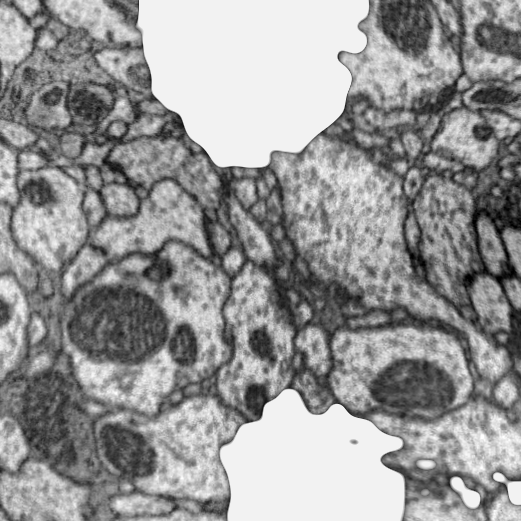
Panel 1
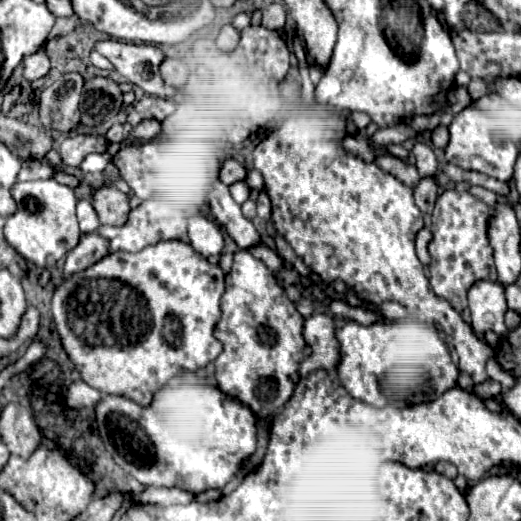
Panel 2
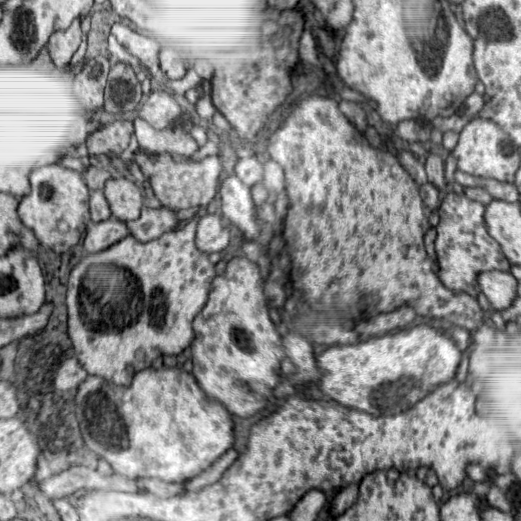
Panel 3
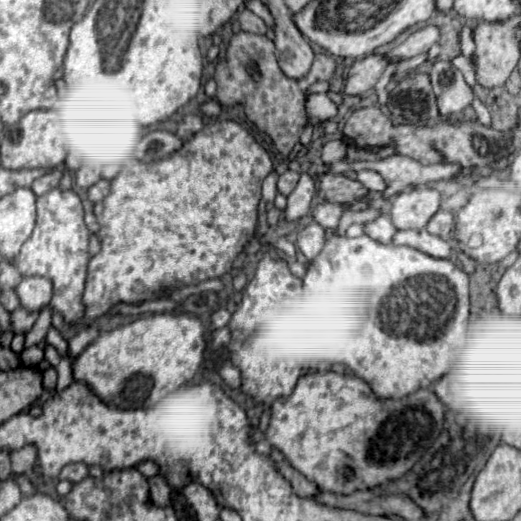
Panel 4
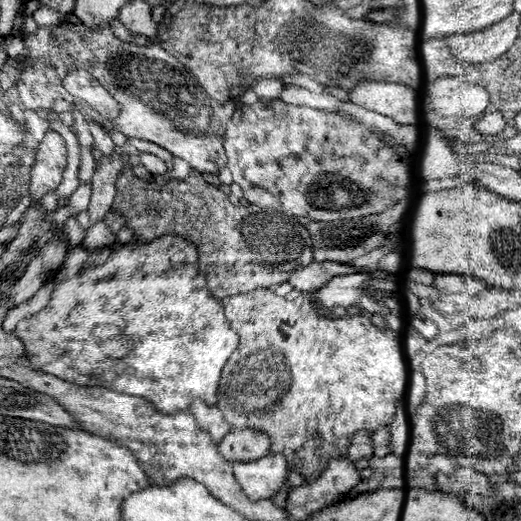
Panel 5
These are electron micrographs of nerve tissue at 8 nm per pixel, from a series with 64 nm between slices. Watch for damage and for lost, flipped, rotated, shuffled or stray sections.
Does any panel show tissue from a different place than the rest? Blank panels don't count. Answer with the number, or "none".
5

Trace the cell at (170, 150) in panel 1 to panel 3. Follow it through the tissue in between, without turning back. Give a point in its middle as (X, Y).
(181, 185)

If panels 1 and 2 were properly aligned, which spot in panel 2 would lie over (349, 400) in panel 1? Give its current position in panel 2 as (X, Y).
(363, 393)

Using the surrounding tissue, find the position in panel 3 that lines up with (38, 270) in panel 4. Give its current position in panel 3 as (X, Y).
(485, 262)

